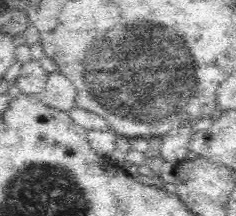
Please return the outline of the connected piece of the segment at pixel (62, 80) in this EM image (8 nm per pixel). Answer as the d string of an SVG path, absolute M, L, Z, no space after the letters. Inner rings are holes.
M58 71L50 74L41 94L42 104L50 108L69 113L77 107L78 93L75 84Z

